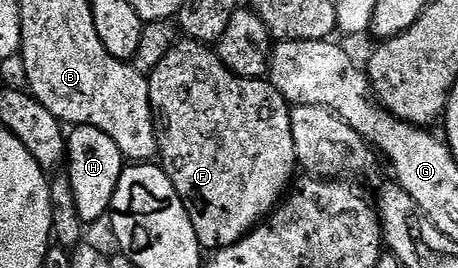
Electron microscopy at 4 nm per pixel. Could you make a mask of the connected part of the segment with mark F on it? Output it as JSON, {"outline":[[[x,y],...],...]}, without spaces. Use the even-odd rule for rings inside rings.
{"outline":[[[181,39],[158,62],[158,66],[148,76],[148,89],[150,90],[150,106],[152,107],[152,121],[156,123],[156,147],[158,149],[158,160],[164,172],[170,178],[174,190],[178,190],[178,198],[182,198],[182,206],[186,206],[186,214],[190,214],[190,222],[194,226],[194,234],[198,238],[201,249],[215,250],[234,246],[247,236],[257,224],[261,223],[283,201],[294,177],[298,172],[296,162],[296,151],[294,150],[294,130],[290,130],[290,114],[292,108],[288,100],[267,79],[247,80],[241,76],[235,76],[228,67],[220,61],[219,56],[207,44],[200,44],[196,40]]]}

